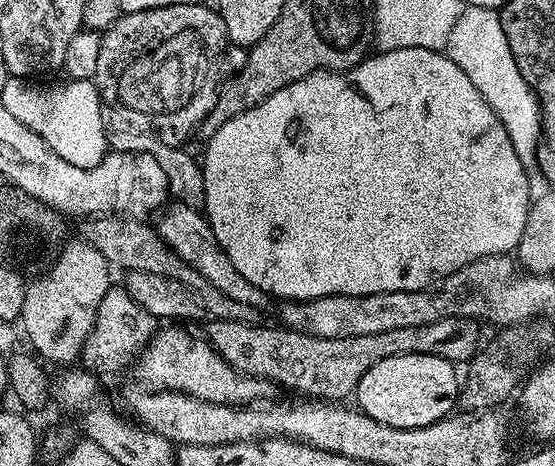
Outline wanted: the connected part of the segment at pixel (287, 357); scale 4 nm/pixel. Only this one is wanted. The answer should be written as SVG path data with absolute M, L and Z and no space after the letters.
M446 318L433 324L421 324L417 328L376 332L374 336L322 338L280 328L278 325L214 320L208 323L205 331L207 341L234 370L248 374L251 378L274 382L281 388L288 386L299 393L296 395L311 400L350 399L361 376L365 376L373 364L389 360L389 356L441 356L456 364L462 364L463 361L466 363L476 353L480 326L478 321L470 318Z

